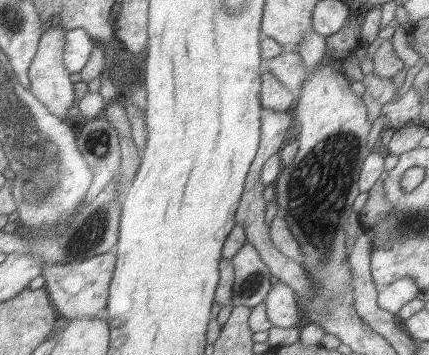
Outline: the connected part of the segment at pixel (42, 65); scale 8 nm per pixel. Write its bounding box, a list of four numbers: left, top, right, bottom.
[29,23,77,123]

